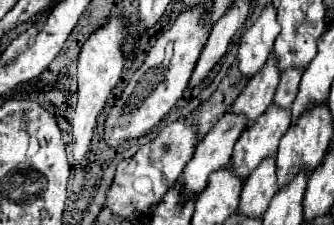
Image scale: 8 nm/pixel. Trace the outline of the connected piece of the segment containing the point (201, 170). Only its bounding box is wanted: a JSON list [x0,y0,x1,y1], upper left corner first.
[182,110,246,196]

